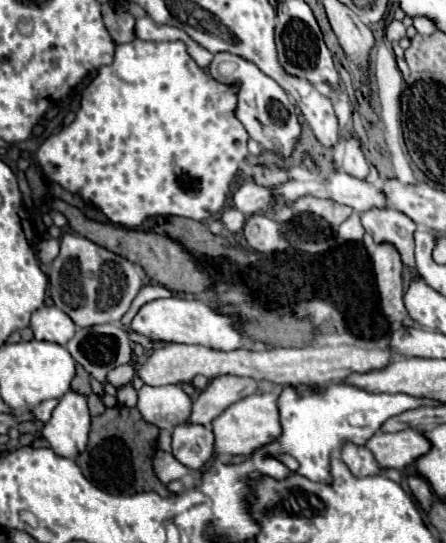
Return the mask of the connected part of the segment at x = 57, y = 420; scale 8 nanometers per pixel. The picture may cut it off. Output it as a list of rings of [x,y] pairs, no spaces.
[[[70,390],[66,392],[52,412],[50,422],[44,424],[42,436],[50,442],[58,456],[74,458],[88,444],[90,410],[88,398]]]

